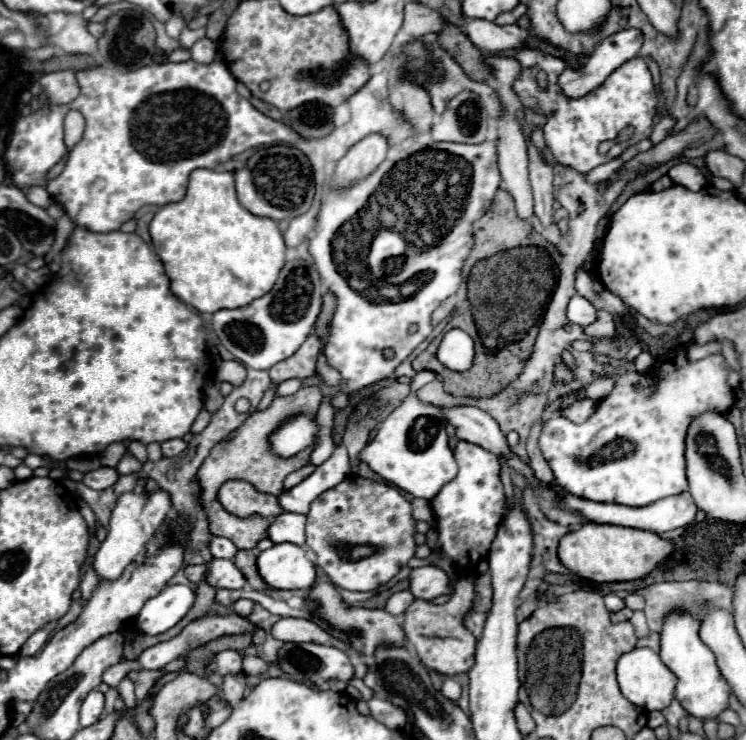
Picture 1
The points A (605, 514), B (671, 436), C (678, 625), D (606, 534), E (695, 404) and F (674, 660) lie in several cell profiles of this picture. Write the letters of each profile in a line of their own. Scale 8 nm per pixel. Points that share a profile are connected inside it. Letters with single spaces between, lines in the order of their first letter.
A
B E
C F
D

